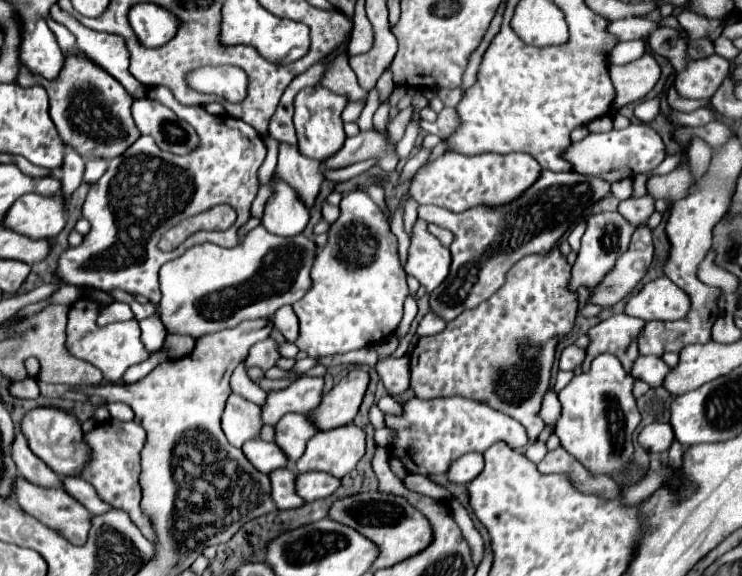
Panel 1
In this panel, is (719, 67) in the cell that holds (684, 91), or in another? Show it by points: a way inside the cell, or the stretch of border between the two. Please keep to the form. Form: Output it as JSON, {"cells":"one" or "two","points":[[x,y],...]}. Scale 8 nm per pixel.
{"cells":"one","points":[[701,68]]}

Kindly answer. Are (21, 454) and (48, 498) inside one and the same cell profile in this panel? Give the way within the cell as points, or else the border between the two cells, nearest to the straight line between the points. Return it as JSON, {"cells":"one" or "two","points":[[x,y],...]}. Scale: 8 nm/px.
{"cells":"two","points":[[19,475],[23,476],[25,479],[27,479],[27,481],[30,481],[31,483],[38,485],[39,487],[62,488]]}

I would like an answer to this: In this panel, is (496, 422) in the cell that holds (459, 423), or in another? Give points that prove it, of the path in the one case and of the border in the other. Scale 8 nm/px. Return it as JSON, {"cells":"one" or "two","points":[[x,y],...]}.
{"cells":"one","points":[[486,427]]}

